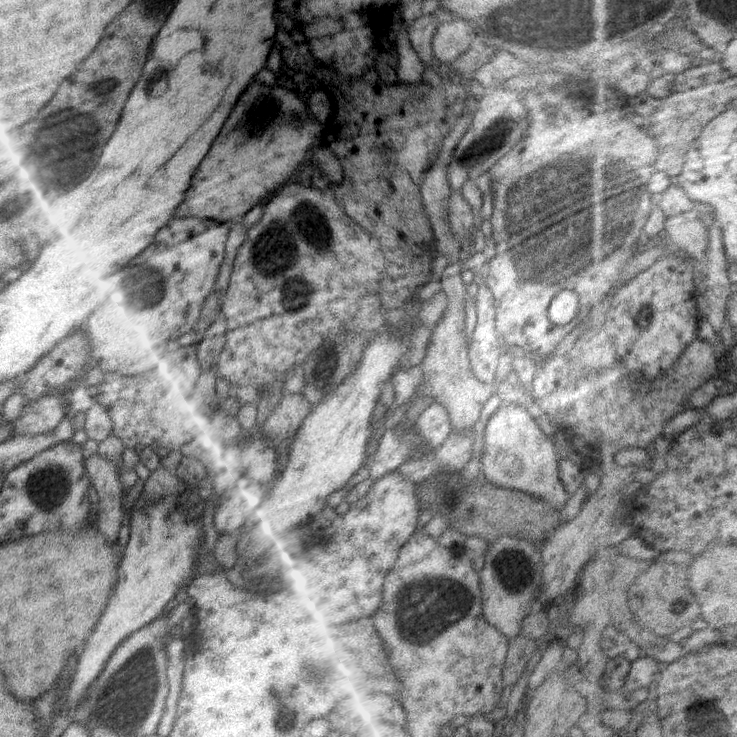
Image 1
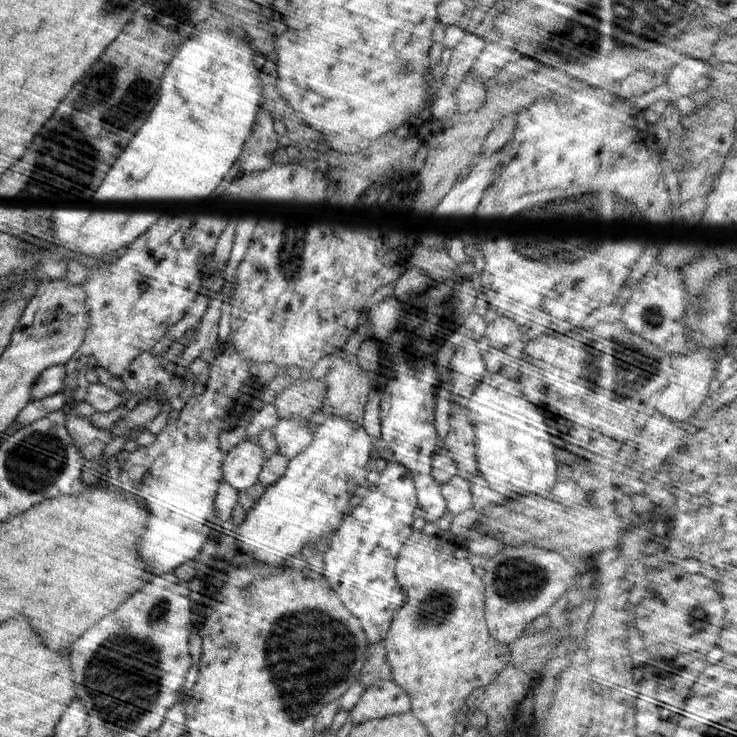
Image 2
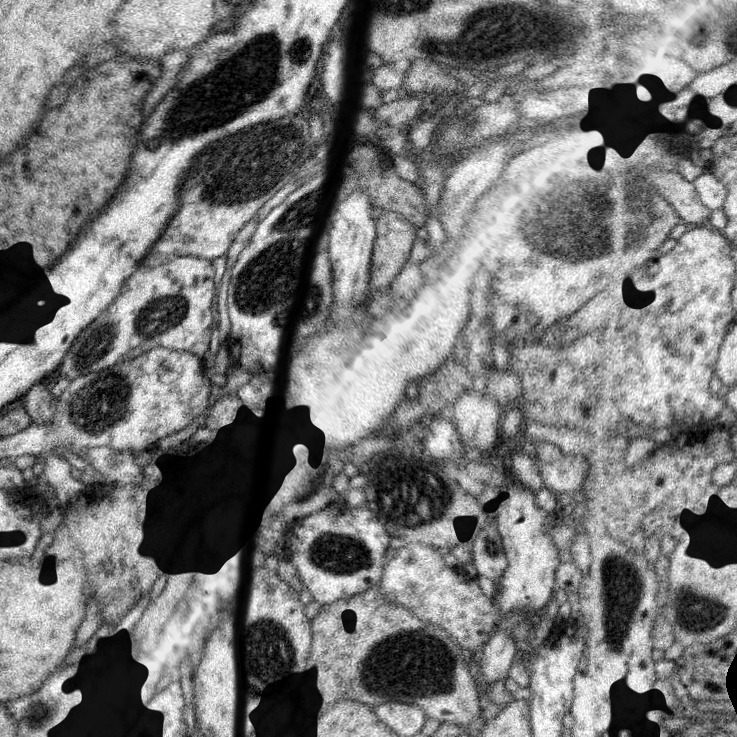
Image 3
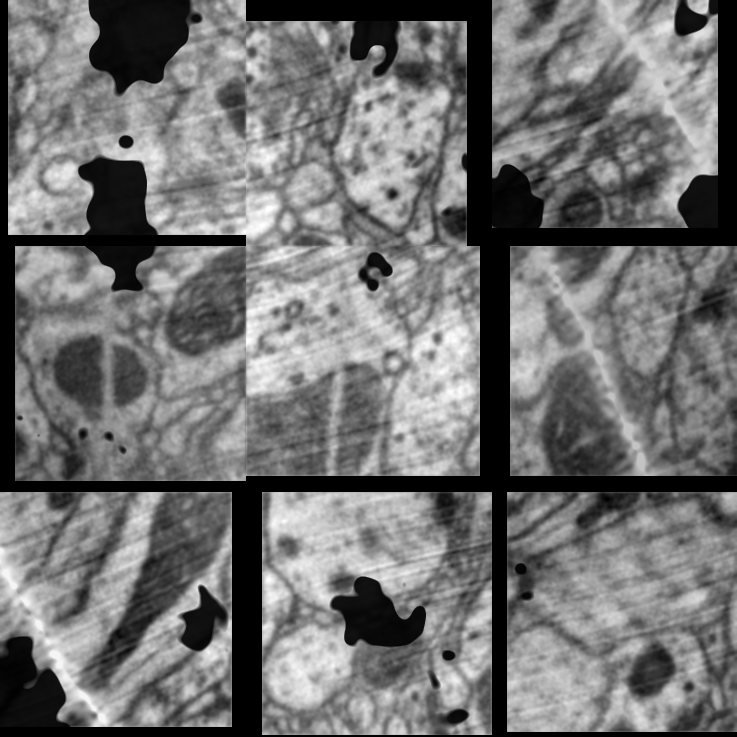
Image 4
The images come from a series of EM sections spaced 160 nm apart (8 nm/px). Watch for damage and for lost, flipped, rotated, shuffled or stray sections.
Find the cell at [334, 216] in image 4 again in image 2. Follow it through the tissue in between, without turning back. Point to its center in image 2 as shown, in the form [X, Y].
[292, 438]

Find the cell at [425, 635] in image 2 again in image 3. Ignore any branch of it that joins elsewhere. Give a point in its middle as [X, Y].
[445, 596]

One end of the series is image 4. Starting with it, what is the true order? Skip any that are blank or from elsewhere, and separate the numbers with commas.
4, 2, 1, 3

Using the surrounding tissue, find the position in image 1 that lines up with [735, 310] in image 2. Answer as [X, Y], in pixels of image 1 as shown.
[715, 303]

